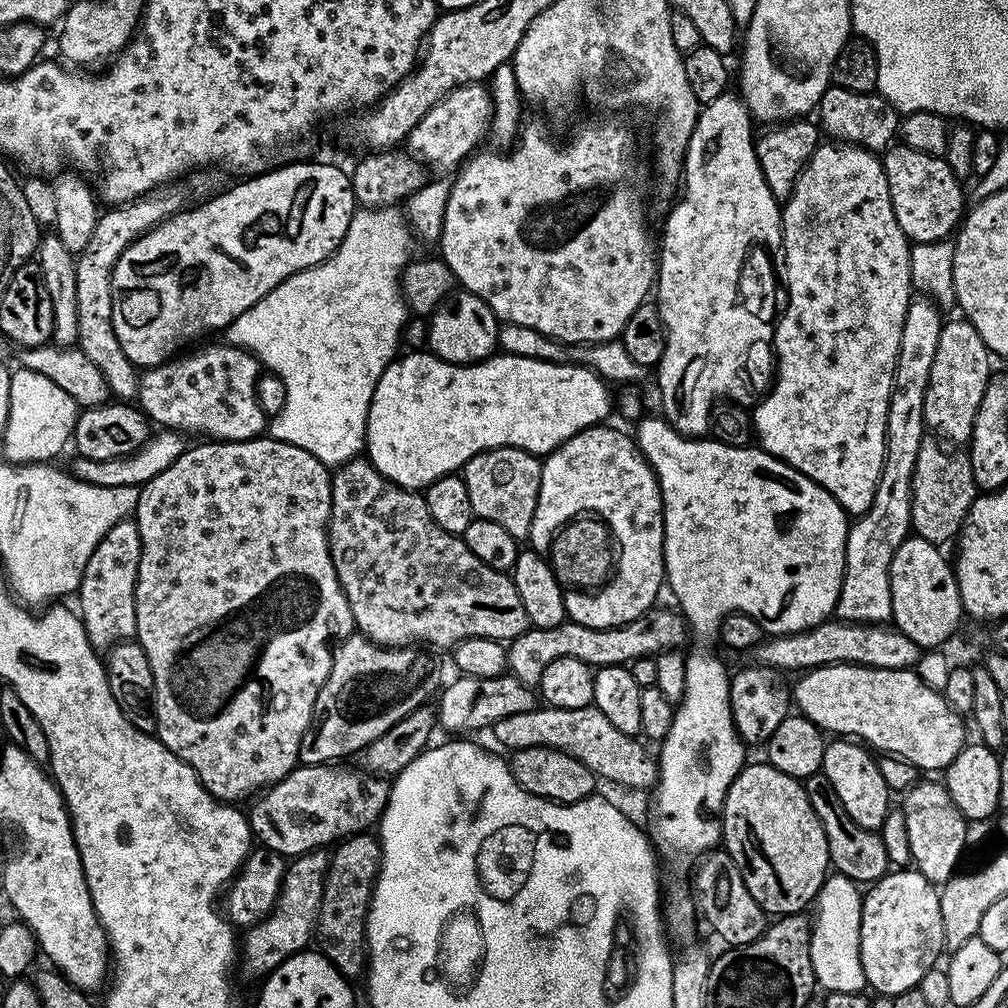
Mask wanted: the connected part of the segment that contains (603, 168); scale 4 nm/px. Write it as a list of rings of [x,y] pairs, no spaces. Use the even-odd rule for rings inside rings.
[[[532,124],[529,128],[527,125],[521,131],[518,143],[511,150],[491,151],[477,151],[459,169],[459,171],[461,170],[460,177],[455,177],[452,180],[452,189],[446,202],[444,225],[438,241],[439,255],[446,262],[446,266],[450,266],[450,270],[456,275],[457,285],[463,291],[482,298],[482,302],[486,302],[490,306],[490,310],[495,314],[497,320],[504,324],[530,326],[530,330],[538,330],[538,334],[546,334],[557,344],[587,346],[617,339],[620,331],[626,326],[626,322],[630,322],[630,314],[645,307],[647,300],[644,299],[647,296],[649,299],[658,271],[654,240],[648,237],[648,228],[644,225],[644,200],[640,197],[639,190],[636,189],[635,178],[632,177],[632,171],[636,168],[635,138],[620,124],[588,124],[569,144],[555,144],[544,133],[542,125]]]

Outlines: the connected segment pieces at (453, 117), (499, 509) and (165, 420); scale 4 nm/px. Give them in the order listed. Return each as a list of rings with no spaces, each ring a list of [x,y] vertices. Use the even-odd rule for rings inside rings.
[[[483,83],[463,84],[461,88],[456,88],[450,94],[443,96],[442,99],[428,111],[426,116],[422,118],[422,122],[418,122],[418,126],[414,126],[414,130],[408,135],[406,148],[407,151],[416,158],[436,156],[444,148],[445,162],[448,164],[457,163],[456,165],[459,165],[461,161],[477,147],[475,144],[478,143],[483,136],[486,136],[491,122],[491,91],[489,91]]]
[[[491,448],[466,461],[462,469],[466,491],[470,493],[473,517],[498,522],[518,542],[528,540],[530,526],[534,522],[534,510],[538,506],[538,490],[542,486],[542,460],[533,452],[521,448]]]
[[[221,342],[221,344],[212,344],[209,348],[200,348],[197,352],[192,352],[189,356],[185,354],[177,355],[175,358],[165,360],[163,364],[147,369],[140,376],[140,391],[138,393],[138,407],[153,425],[159,426],[164,430],[173,430],[181,434],[189,434],[193,432],[196,438],[207,438],[209,441],[213,440],[253,440],[256,436],[265,435],[266,429],[269,427],[270,420],[266,415],[263,406],[260,404],[260,397],[258,395],[258,385],[262,375],[262,365],[252,353],[247,352],[245,348],[235,348],[233,344]]]

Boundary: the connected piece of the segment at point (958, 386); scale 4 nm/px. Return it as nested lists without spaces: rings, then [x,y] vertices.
[[[957,318],[941,323],[938,350],[930,366],[930,382],[924,399],[924,426],[933,437],[952,446],[964,446],[972,438],[974,418],[986,394],[986,386],[994,375],[993,353],[969,320]]]

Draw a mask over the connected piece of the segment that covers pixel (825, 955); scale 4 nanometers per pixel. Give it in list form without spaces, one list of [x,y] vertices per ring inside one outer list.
[[[832,874],[825,879],[820,887],[820,894],[814,901],[816,908],[816,920],[811,921],[812,941],[810,942],[810,958],[814,966],[816,983],[821,989],[828,992],[864,992],[866,981],[862,970],[862,958],[860,957],[860,905],[862,892],[856,881]]]

